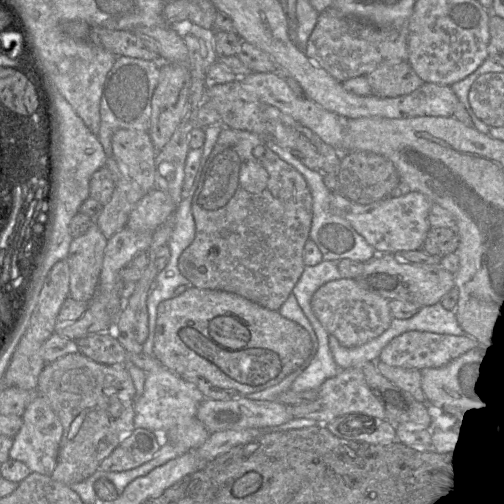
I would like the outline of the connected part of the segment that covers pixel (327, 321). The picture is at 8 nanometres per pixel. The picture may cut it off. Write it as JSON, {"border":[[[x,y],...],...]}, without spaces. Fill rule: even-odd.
{"border":[[[341,278],[319,287],[311,298],[311,308],[329,335],[337,338],[345,347],[357,347],[385,332],[393,317],[389,307],[390,300],[366,289],[356,279]]]}

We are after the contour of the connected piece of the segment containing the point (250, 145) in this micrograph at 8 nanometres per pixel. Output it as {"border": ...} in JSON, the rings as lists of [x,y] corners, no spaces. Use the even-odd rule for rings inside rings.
{"border":[[[223,127],[205,163],[192,197],[195,238],[182,252],[178,268],[194,287],[240,295],[278,311],[304,271],[303,251],[309,238],[312,195],[301,173],[282,160],[253,132]]]}

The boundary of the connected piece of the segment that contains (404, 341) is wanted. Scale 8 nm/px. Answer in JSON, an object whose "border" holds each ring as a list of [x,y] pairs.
{"border":[[[408,331],[393,338],[381,351],[378,361],[389,366],[423,370],[440,368],[452,360],[480,350],[481,343],[472,336],[457,336],[423,331]]]}

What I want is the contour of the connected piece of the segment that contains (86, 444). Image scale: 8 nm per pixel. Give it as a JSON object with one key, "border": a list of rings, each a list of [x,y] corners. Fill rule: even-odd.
{"border":[[[80,352],[46,363],[38,378],[37,393],[43,396],[63,426],[58,461],[51,477],[67,485],[81,482],[100,468],[101,462],[121,443],[134,426],[136,392],[126,364],[101,364]]]}

